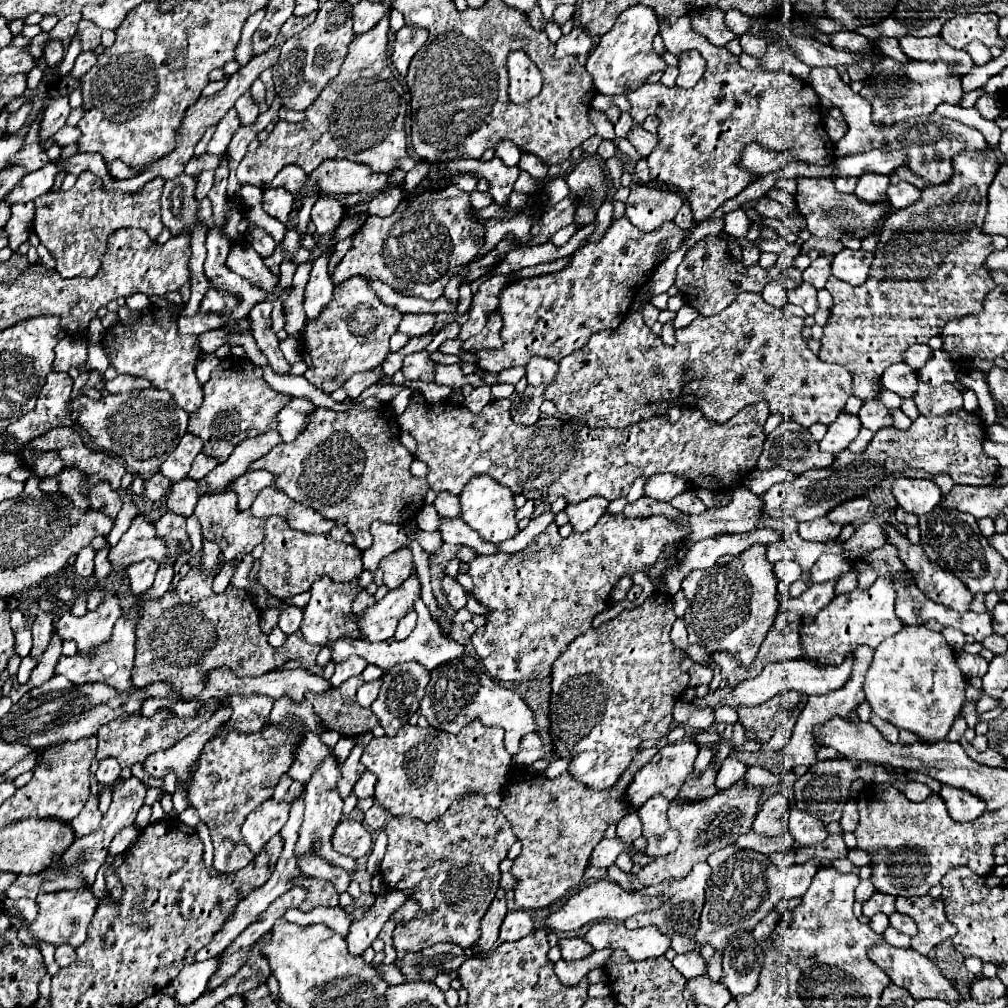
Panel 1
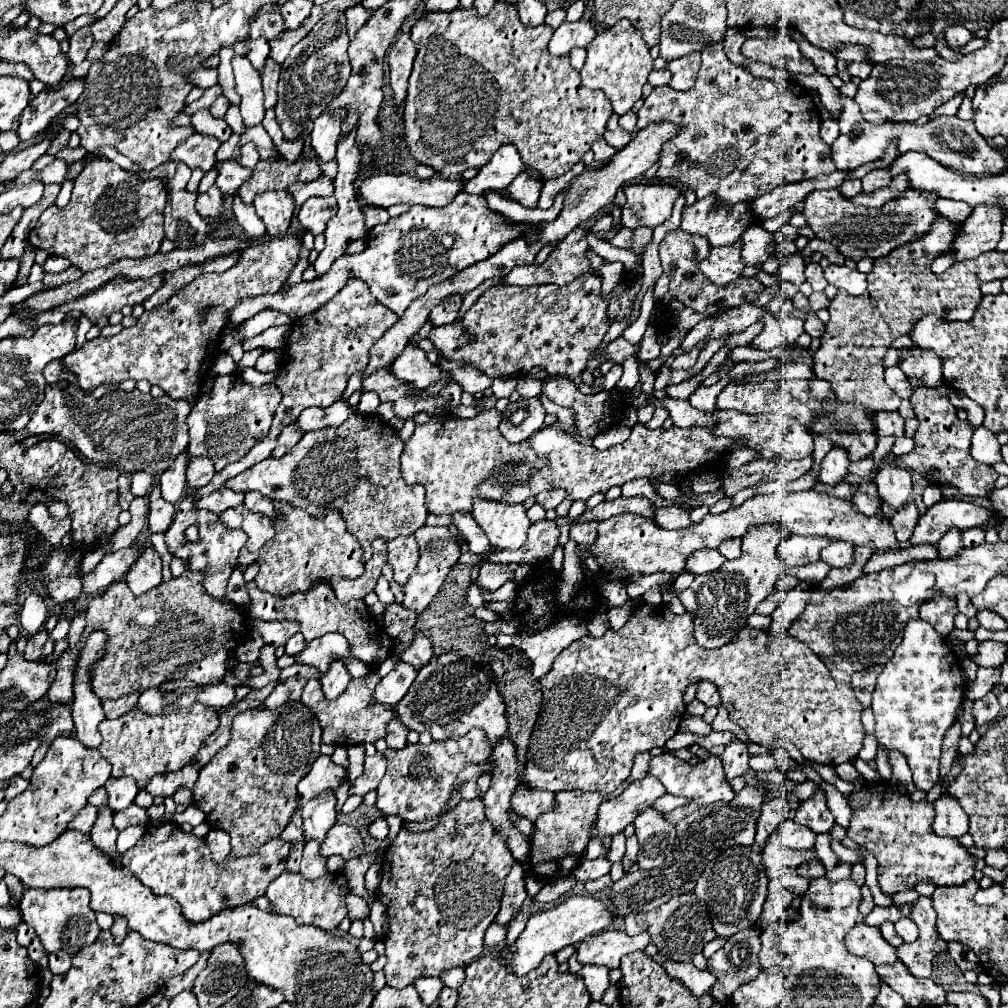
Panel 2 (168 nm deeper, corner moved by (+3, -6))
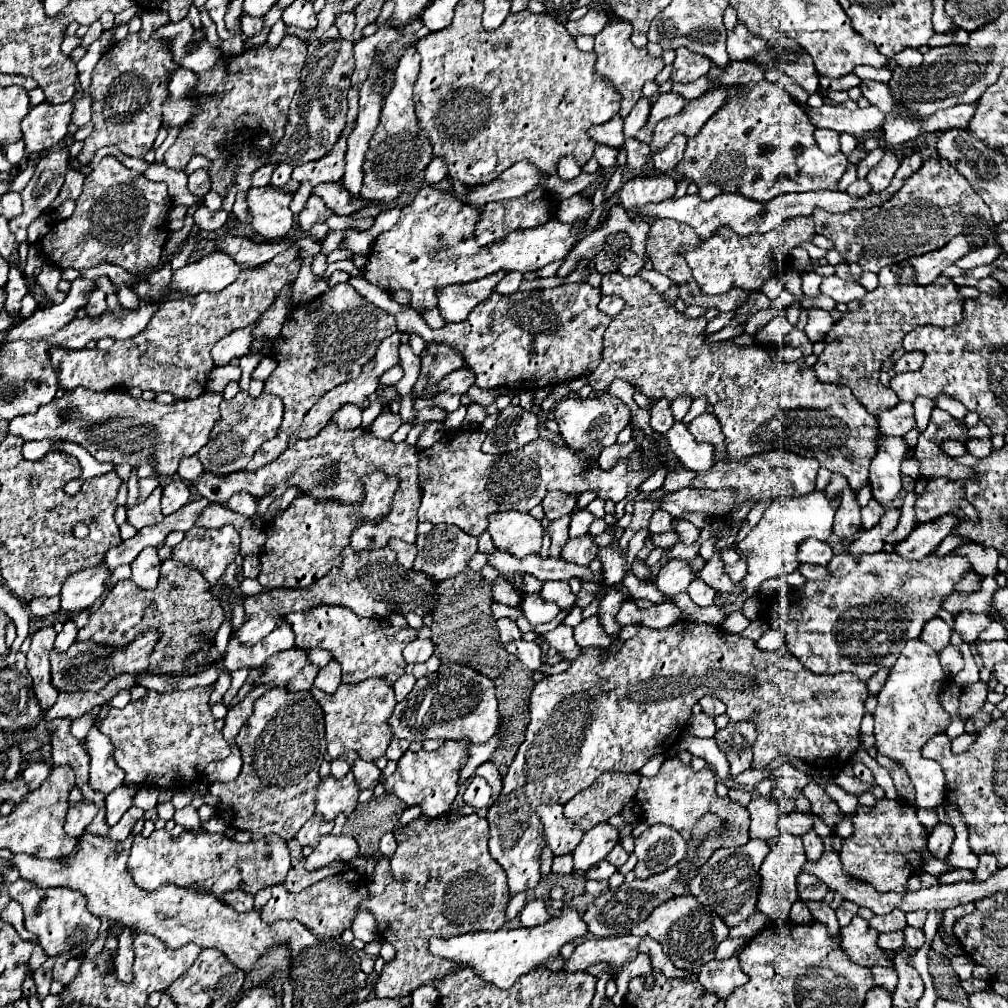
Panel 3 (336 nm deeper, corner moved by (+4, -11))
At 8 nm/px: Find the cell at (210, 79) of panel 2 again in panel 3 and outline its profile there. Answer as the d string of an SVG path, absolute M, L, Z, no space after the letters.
M186 68L174 70L168 82L168 92L172 94L172 98L186 98L186 94L190 94L190 86L194 86L194 78L196 74Z

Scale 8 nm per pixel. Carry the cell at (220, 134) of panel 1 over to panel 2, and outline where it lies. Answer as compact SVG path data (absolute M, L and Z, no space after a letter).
M195 133L187 141L183 141L183 145L179 145L179 149L175 149L171 159L187 163L191 169L201 167L207 173L217 161L215 153L219 147L221 147L221 141L217 137L207 137L207 135Z

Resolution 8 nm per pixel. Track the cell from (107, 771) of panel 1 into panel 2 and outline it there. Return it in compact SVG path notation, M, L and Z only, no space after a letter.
M109 777L103 787L109 793L109 807L113 811L127 809L139 793L139 787L135 785L135 781L131 781L131 777Z

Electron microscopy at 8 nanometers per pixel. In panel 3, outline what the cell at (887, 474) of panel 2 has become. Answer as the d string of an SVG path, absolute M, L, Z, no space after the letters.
M878 434L876 440L876 456L870 462L870 488L872 496L880 504L892 502L900 488L902 488L902 478L900 478L900 464L904 460L904 454L908 452L908 444L904 438L894 438L894 436L884 436Z

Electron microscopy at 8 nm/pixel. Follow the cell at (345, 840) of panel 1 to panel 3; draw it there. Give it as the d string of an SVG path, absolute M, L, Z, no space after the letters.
M326 834L320 838L320 844L312 850L312 854L306 858L304 868L306 870L318 870L332 862L346 862L348 858L354 858L358 854L358 844L350 836L332 836Z

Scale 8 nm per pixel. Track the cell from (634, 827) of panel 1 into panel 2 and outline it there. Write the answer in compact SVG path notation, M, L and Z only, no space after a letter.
M617 833L613 835L613 843L611 843L611 849L609 849L609 861L615 863L615 861L621 861L625 855L625 835L623 833Z

